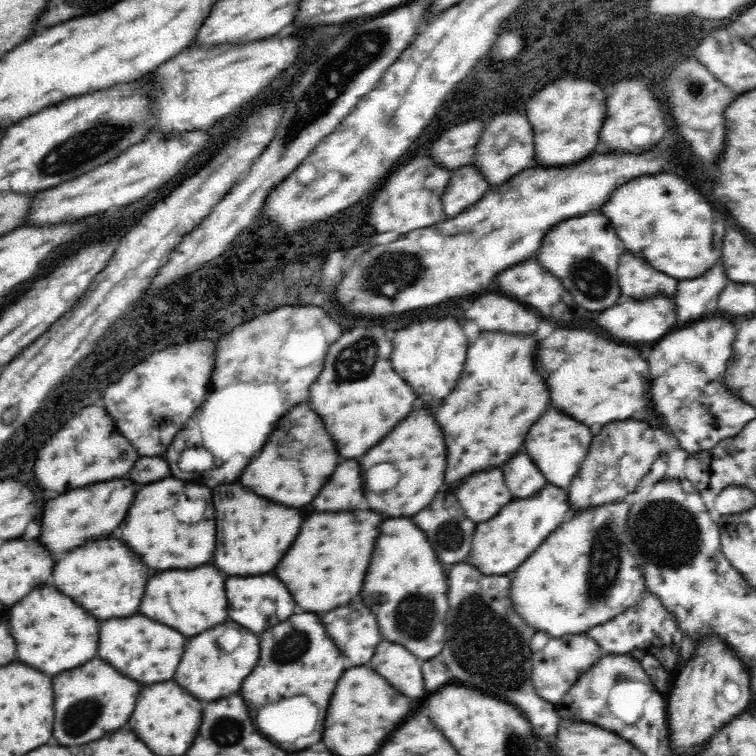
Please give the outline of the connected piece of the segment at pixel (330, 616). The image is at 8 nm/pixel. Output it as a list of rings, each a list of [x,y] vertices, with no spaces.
[[[350,604],[326,612],[322,622],[328,636],[352,662],[352,666],[366,664],[383,640],[376,626],[376,618],[362,604]]]

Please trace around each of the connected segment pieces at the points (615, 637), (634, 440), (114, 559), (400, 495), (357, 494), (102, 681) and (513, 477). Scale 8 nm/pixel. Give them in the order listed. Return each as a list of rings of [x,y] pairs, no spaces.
[[[649,593],[643,595],[638,604],[626,609],[622,614],[604,624],[590,628],[585,634],[596,639],[606,653],[622,655],[634,649],[644,650],[645,654],[659,659],[669,673],[678,666],[680,647],[684,640],[683,634],[677,629],[673,613],[668,612],[662,606],[657,596],[652,596]]]
[[[616,422],[602,428],[602,432],[594,438],[586,460],[578,476],[566,489],[571,514],[584,512],[588,508],[600,508],[604,504],[624,502],[628,496],[638,490],[638,484],[650,466],[661,456],[660,446],[654,438],[655,426],[648,426],[644,422]]]
[[[98,540],[92,544],[86,544],[70,554],[66,558],[58,560],[54,564],[54,586],[58,592],[62,592],[68,598],[74,598],[74,604],[88,610],[90,616],[108,620],[108,618],[122,618],[134,614],[142,600],[142,590],[148,580],[148,568],[140,564],[140,560],[128,552],[126,546],[122,546],[118,540]]]
[[[430,410],[412,412],[406,420],[402,420],[402,424],[398,424],[398,428],[390,432],[390,436],[386,436],[378,446],[374,446],[360,458],[360,470],[370,470],[372,466],[382,462],[392,462],[396,470],[402,470],[402,480],[394,492],[388,494],[366,492],[366,502],[372,512],[388,518],[410,518],[416,512],[424,510],[434,500],[446,470],[446,448],[442,432]]]
[[[346,460],[340,464],[330,480],[322,486],[318,496],[312,500],[316,512],[352,512],[360,508],[364,500],[362,480],[356,460]]]
[[[90,660],[70,672],[60,672],[54,680],[54,732],[52,736],[60,746],[80,746],[98,740],[108,732],[122,728],[136,704],[138,684],[120,676],[112,666],[102,660]]]
[[[526,454],[514,456],[502,470],[506,476],[506,486],[518,500],[536,497],[542,488],[546,488],[546,478],[542,472],[538,472]]]

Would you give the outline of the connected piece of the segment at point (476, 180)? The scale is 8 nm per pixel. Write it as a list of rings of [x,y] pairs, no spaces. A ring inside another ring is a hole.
[[[473,164],[451,172],[441,196],[442,211],[448,219],[471,208],[492,188]]]

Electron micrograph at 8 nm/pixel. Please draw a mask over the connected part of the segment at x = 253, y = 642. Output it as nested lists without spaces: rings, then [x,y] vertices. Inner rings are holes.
[[[226,622],[208,632],[198,634],[186,642],[182,660],[174,674],[174,682],[178,686],[186,688],[200,702],[226,698],[240,690],[242,680],[252,672],[252,668],[258,662],[258,656],[260,656],[258,636],[254,636],[252,632],[246,632],[246,628],[238,628],[238,624],[234,624],[234,622]],[[236,634],[240,634],[238,648],[234,648],[234,642],[232,642]]]

